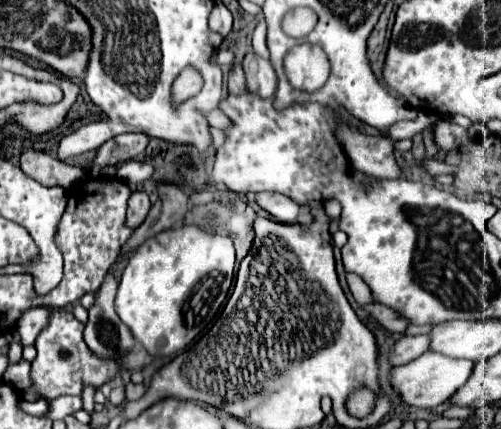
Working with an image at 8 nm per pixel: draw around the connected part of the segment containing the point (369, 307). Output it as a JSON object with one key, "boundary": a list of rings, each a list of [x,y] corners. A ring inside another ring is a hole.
{"boundary":[[[366,303],[366,305],[362,305],[362,309],[364,309],[368,315],[372,315],[372,317],[374,317],[384,329],[388,329],[388,331],[402,333],[402,331],[408,327],[408,323],[402,323],[402,317],[396,317],[394,311],[386,309],[386,307],[380,305],[380,303]]]}

